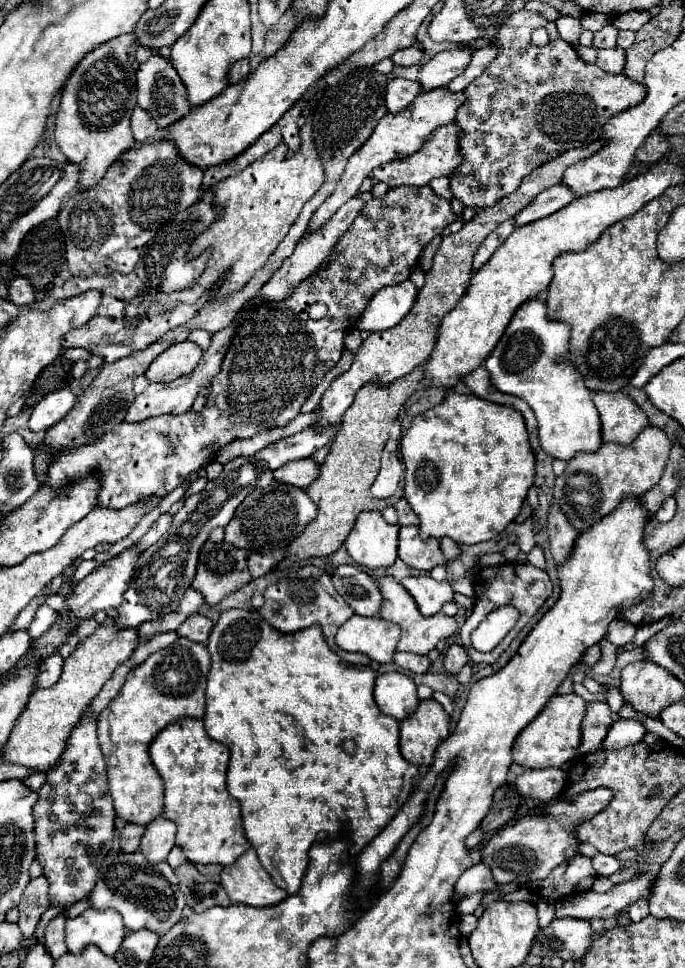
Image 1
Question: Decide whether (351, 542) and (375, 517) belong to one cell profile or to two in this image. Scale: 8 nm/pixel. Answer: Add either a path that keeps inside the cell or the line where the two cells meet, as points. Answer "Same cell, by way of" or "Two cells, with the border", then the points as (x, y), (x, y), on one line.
Same cell, by way of (352, 542)

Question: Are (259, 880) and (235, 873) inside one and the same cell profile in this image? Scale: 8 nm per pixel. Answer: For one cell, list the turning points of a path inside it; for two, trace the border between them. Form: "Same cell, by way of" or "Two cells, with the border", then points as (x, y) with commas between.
Same cell, by way of (247, 879)

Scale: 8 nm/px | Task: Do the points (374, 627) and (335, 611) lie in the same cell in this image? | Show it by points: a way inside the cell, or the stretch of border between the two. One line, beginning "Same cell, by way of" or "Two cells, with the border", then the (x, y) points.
Two cells, with the border (355, 613), (338, 630), (335, 641), (342, 650), (365, 654), (371, 661)

